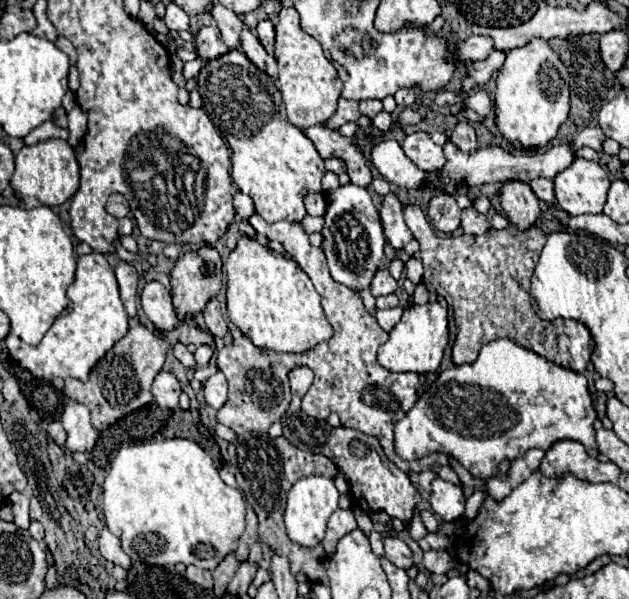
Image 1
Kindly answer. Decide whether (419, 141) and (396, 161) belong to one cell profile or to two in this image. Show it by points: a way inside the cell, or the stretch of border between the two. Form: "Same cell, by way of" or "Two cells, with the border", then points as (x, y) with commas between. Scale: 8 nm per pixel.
Two cells, with the border (401, 146), (404, 154), (420, 170), (424, 172), (437, 171)

